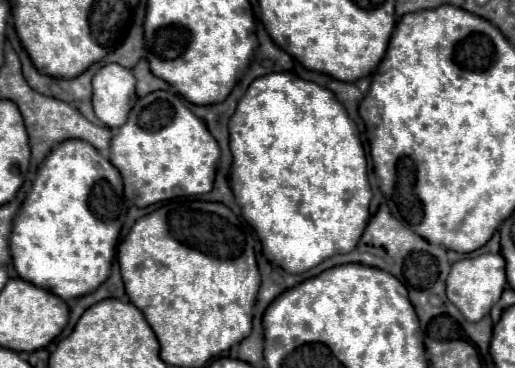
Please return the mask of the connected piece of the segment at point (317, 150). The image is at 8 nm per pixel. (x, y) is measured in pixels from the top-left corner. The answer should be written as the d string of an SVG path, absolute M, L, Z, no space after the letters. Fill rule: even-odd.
M272 72L272 74L260 76L248 86L246 94L240 98L236 112L228 122L228 128L230 128L230 150L234 156L230 186L232 186L238 206L242 208L244 220L256 230L256 234L262 242L262 252L272 264L280 266L284 272L290 272L290 274L304 274L306 270L318 266L322 260L326 260L334 254L346 254L356 248L356 244L368 224L368 218L370 218L368 206L372 200L372 190L370 190L368 176L366 176L366 156L364 148L360 144L358 132L356 132L356 124L348 118L346 108L336 100L336 96L330 90L324 90L316 82L302 80L302 78L294 76L292 72Z

